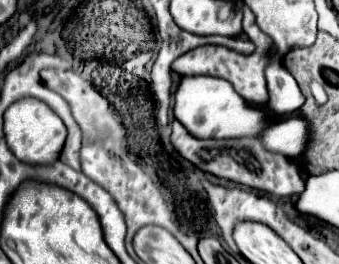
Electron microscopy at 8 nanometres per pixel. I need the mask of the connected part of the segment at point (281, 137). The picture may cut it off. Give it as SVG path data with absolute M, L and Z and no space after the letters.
M288 116L270 126L270 136L260 136L262 144L270 152L280 152L288 158L298 158L304 154L308 136L308 124L302 116Z

